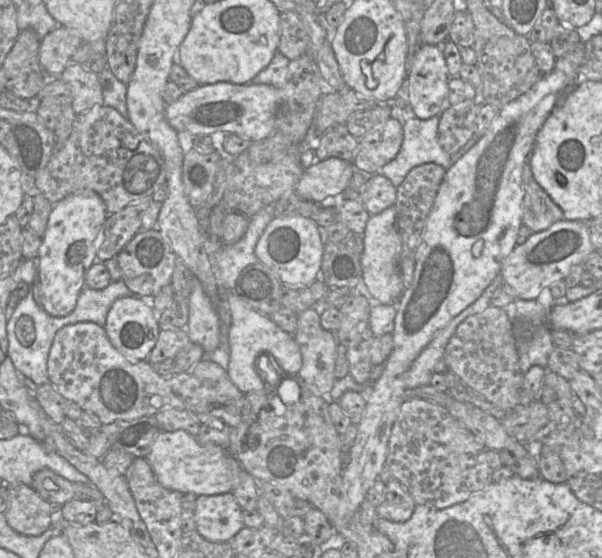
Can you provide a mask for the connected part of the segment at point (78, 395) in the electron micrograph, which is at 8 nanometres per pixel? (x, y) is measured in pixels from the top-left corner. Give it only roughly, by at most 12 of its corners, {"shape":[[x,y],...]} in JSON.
{"shape":[[93,322],[66,325],[50,383],[103,425],[175,408],[241,420],[245,394],[205,356],[162,377]]}

